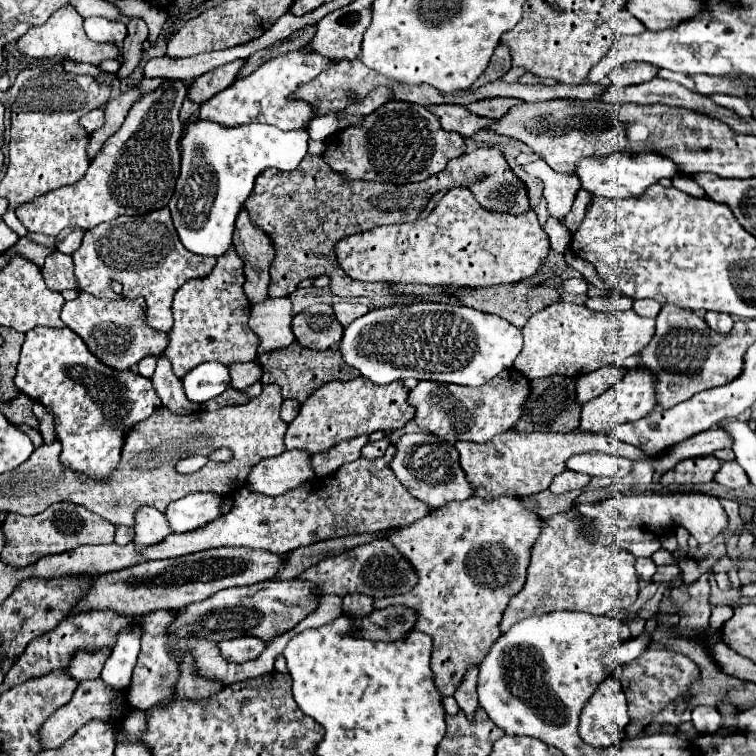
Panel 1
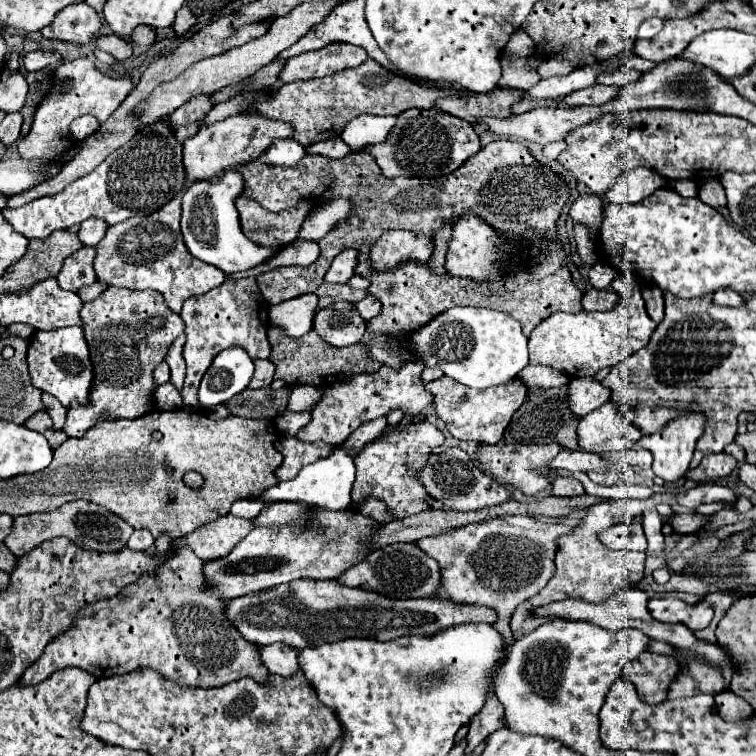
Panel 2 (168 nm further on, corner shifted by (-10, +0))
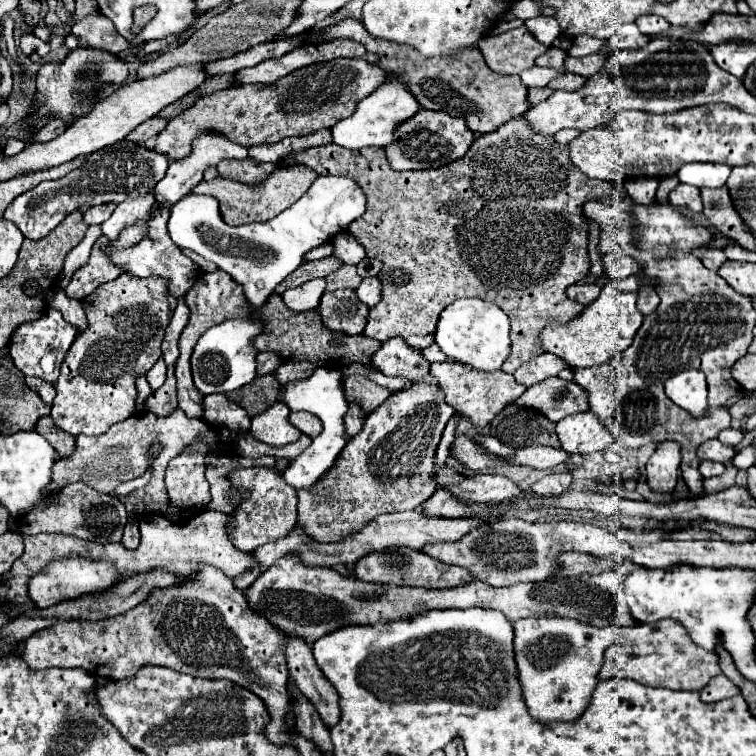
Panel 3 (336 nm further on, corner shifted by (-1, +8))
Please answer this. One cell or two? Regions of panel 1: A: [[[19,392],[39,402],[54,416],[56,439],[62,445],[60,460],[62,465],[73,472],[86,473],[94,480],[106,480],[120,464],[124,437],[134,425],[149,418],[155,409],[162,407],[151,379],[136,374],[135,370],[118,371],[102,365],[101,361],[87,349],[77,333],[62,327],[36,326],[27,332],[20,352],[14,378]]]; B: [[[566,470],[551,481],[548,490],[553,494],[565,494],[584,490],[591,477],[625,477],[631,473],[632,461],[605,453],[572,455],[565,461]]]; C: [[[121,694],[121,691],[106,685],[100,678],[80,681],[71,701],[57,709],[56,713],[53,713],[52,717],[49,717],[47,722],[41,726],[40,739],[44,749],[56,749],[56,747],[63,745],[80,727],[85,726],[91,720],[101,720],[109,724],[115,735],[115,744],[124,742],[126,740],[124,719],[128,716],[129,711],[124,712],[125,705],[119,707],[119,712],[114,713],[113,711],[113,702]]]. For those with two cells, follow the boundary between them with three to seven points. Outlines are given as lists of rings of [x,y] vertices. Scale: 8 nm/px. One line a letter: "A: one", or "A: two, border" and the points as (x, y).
A: one
B: two, border (566, 469), (584, 472), (590, 477)
C: one

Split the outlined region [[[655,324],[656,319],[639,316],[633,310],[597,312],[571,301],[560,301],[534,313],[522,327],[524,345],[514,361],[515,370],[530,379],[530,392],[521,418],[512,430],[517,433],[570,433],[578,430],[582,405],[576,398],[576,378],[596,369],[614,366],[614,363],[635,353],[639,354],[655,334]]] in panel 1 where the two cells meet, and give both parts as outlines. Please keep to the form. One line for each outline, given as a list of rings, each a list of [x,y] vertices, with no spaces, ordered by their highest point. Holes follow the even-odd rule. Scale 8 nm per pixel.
[[[560,301],[534,313],[522,327],[524,345],[514,368],[530,380],[551,376],[578,378],[639,354],[655,334],[655,324],[656,319],[639,316],[633,310],[597,312],[571,301]]]
[[[551,376],[532,379],[529,383],[529,397],[522,408],[522,415],[512,427],[517,433],[570,433],[580,425],[582,405],[576,398],[576,378]]]

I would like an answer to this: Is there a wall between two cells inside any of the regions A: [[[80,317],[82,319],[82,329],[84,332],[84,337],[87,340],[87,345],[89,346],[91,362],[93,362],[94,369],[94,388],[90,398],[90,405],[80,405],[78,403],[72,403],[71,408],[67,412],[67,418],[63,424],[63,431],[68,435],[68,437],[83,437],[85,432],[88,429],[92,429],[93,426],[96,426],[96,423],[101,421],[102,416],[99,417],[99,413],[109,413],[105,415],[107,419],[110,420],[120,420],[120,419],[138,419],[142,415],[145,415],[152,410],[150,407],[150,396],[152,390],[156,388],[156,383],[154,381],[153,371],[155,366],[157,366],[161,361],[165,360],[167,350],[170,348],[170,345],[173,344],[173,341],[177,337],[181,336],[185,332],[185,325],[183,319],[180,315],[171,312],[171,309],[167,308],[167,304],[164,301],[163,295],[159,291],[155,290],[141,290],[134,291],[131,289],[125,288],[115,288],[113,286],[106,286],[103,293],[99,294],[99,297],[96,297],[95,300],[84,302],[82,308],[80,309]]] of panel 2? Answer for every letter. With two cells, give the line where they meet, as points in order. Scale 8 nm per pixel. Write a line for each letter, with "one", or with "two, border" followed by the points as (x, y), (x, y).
A: one

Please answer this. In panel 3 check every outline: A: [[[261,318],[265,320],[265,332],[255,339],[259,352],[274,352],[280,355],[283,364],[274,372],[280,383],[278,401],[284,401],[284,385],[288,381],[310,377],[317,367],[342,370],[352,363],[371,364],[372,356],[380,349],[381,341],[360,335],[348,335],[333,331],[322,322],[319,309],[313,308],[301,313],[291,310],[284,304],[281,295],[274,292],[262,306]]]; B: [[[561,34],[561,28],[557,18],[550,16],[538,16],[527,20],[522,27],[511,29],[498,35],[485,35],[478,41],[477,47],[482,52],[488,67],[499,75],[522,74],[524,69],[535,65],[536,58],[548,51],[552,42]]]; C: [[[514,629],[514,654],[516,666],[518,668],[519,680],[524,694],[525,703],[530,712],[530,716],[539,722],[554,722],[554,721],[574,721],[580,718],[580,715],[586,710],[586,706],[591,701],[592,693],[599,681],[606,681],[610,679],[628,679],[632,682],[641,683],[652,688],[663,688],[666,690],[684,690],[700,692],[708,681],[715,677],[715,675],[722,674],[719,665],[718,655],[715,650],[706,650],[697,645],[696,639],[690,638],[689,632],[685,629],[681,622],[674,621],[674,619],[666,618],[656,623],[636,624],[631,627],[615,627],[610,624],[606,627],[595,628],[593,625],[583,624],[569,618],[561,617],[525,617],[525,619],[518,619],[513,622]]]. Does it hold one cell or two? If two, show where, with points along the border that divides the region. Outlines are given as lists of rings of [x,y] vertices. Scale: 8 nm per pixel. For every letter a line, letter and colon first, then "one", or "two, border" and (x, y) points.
A: two, border (283, 362), (286, 360), (309, 360), (318, 366)
B: two, border (525, 23), (529, 31), (548, 46)
C: two, border (619, 628), (617, 639), (603, 653), (602, 663), (597, 672), (599, 680)

